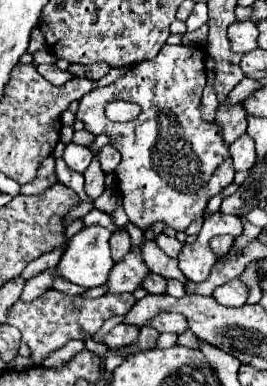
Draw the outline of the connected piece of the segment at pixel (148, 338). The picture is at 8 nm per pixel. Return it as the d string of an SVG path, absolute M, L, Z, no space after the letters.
M143 326L143 328L141 328L141 336L139 336L139 340L137 340L139 350L153 348L157 336L159 336L159 332L155 332L155 328L151 328L151 326Z

